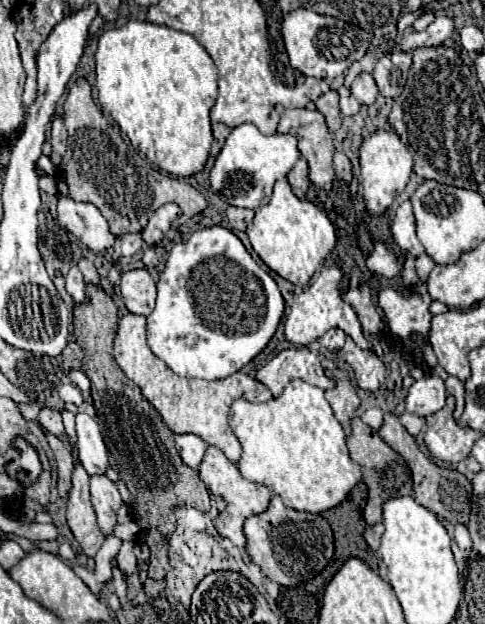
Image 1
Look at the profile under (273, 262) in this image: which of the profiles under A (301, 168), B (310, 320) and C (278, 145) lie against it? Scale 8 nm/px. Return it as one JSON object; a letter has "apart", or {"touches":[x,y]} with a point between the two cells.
{"A":{"touches":[292,189]},"B":{"touches":[312,277]},"C":{"touches":[271,193]}}

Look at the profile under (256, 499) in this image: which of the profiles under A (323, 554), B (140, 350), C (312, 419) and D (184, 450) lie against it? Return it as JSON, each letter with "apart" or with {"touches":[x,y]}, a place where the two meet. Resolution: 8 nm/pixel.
{"A":{"touches":[251,516]},"B":{"touches":[223,453]},"C":{"touches":[251,480]},"D":{"touches":[202,457]}}

